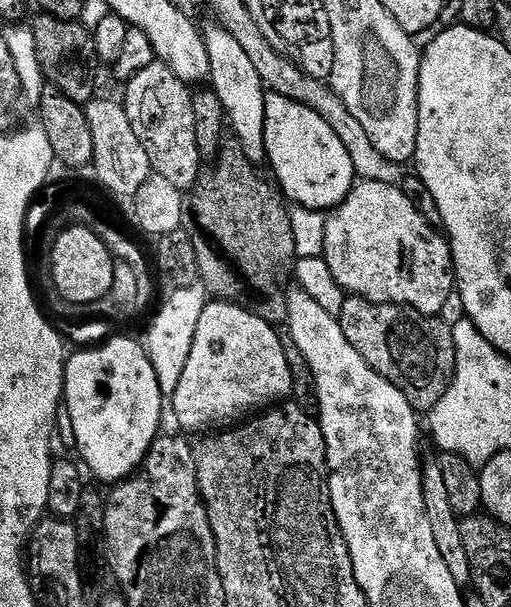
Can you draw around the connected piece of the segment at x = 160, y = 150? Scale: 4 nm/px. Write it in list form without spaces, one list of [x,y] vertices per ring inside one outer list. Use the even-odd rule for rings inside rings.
[[[157,59],[150,67],[142,67],[138,75],[129,79],[125,89],[128,90],[125,91],[124,97],[122,96],[122,104],[130,119],[130,127],[134,127],[134,135],[138,135],[142,147],[146,147],[146,155],[150,155],[153,174],[174,183],[174,187],[178,187],[181,191],[191,190],[200,179],[202,162],[194,131],[194,107],[189,86],[180,81],[178,75],[174,75],[174,71],[170,71],[168,65]]]

